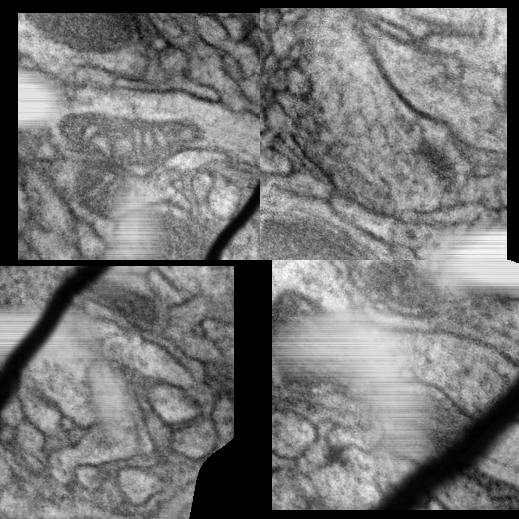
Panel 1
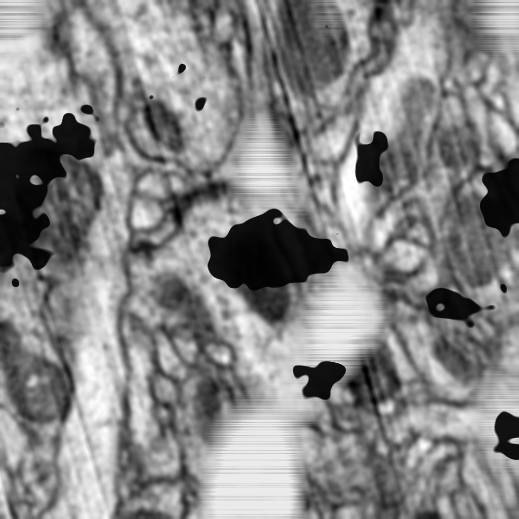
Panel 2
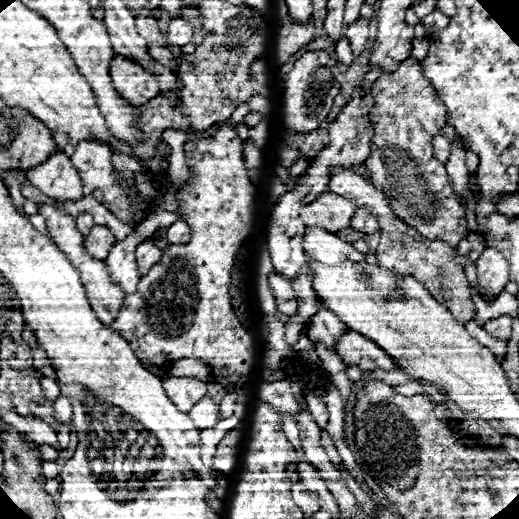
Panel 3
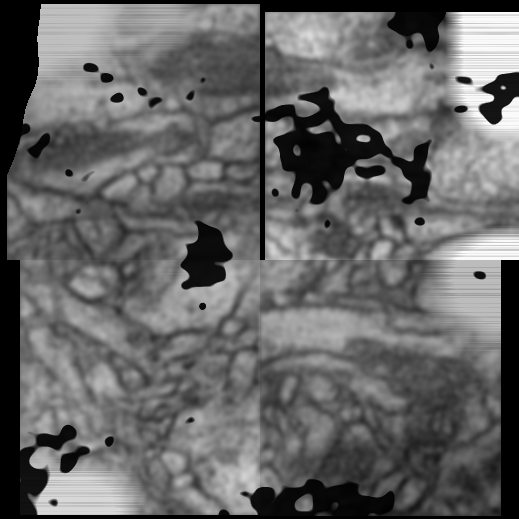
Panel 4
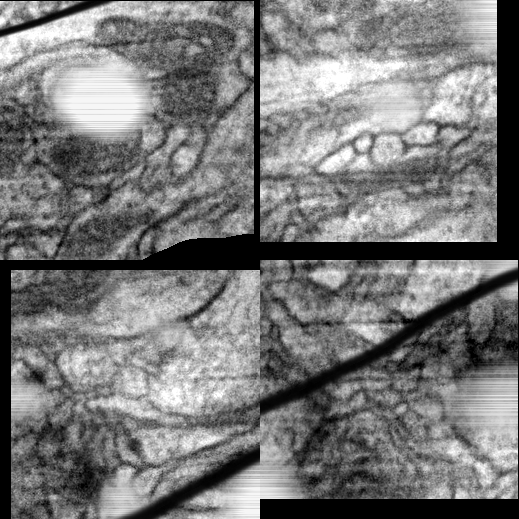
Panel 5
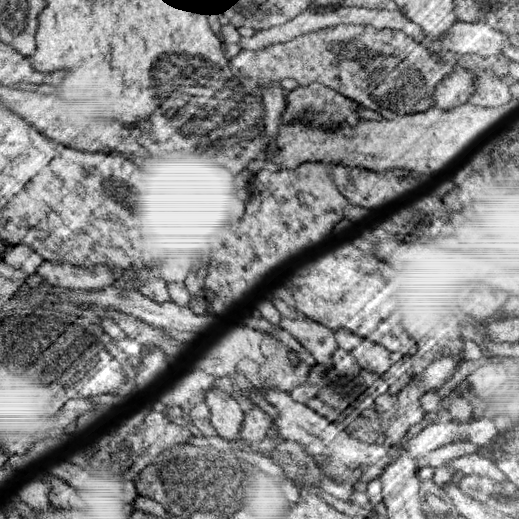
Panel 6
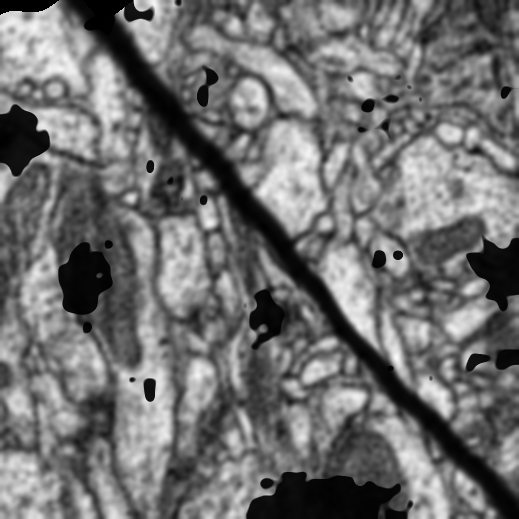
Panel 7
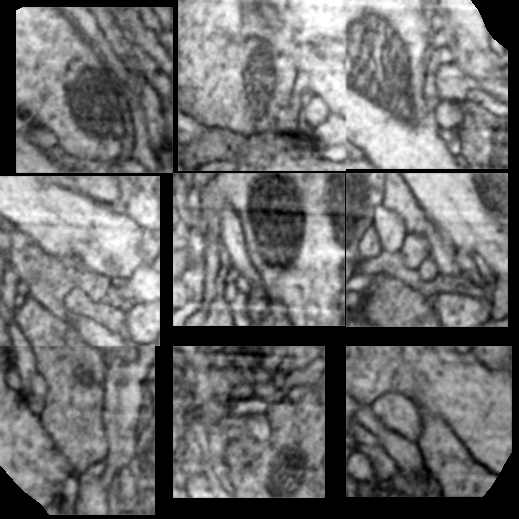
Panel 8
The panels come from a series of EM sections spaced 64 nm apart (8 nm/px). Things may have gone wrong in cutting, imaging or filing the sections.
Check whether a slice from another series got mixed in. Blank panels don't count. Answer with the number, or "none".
none

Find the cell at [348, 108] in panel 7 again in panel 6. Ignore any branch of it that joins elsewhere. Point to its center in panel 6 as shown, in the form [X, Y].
[430, 402]

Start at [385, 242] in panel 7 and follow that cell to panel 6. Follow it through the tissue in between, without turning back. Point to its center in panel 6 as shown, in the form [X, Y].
[255, 423]

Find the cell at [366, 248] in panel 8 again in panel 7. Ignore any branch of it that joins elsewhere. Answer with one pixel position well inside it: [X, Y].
[217, 251]

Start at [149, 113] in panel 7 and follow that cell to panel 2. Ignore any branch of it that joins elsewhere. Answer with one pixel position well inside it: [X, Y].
[144, 433]

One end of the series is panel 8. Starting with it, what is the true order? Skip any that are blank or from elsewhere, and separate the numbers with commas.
8, 3, 2, 6, 1, 5, 4, 7

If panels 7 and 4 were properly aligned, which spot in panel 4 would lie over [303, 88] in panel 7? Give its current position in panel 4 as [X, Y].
[95, 332]

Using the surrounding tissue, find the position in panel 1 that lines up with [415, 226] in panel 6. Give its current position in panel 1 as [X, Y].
[141, 319]

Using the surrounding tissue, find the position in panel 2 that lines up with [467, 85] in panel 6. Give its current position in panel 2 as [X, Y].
[37, 459]

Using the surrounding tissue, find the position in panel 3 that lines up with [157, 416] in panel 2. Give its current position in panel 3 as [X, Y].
[80, 218]

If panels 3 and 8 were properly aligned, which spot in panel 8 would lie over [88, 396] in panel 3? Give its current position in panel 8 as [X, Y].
[407, 113]

